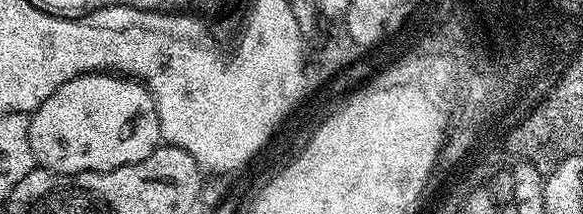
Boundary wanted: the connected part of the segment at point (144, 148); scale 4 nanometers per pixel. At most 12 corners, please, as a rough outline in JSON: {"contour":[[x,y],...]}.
{"contour":[[88,72],[30,116],[50,172],[144,162],[162,131],[141,80]]}

